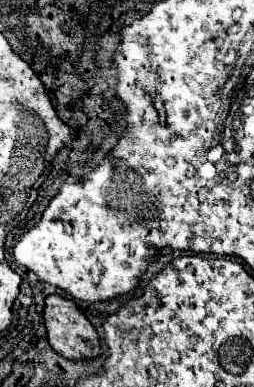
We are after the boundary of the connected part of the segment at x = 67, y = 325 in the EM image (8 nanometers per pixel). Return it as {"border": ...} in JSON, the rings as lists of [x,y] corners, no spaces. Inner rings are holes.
{"border":[[[49,294],[45,298],[45,328],[49,344],[65,358],[99,356],[99,336],[83,310],[69,298]],[[91,342],[93,346],[87,346]]]}

